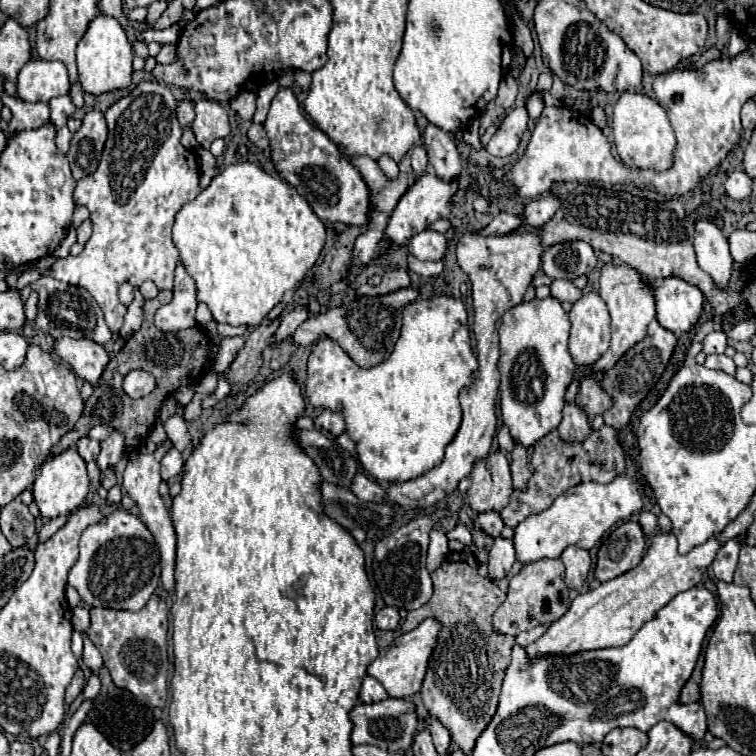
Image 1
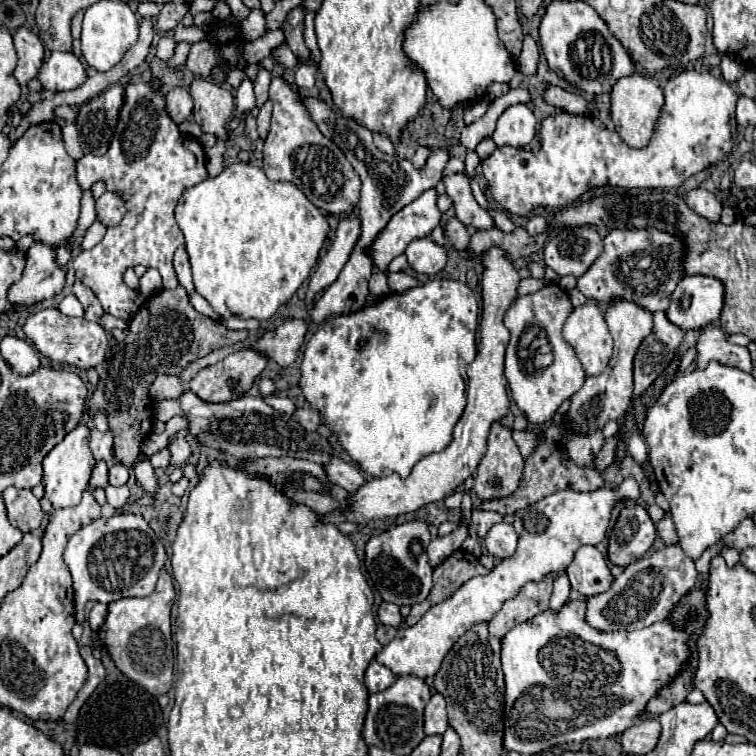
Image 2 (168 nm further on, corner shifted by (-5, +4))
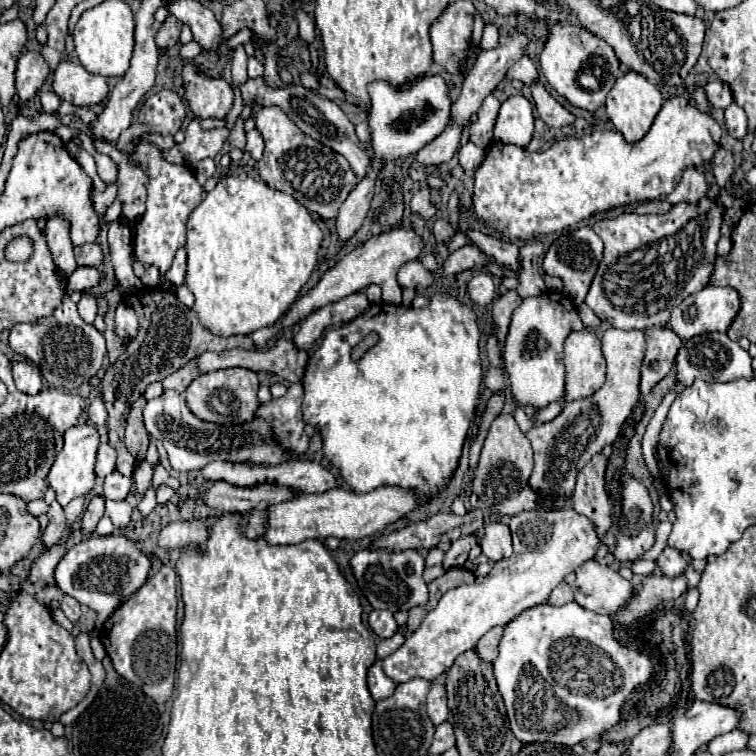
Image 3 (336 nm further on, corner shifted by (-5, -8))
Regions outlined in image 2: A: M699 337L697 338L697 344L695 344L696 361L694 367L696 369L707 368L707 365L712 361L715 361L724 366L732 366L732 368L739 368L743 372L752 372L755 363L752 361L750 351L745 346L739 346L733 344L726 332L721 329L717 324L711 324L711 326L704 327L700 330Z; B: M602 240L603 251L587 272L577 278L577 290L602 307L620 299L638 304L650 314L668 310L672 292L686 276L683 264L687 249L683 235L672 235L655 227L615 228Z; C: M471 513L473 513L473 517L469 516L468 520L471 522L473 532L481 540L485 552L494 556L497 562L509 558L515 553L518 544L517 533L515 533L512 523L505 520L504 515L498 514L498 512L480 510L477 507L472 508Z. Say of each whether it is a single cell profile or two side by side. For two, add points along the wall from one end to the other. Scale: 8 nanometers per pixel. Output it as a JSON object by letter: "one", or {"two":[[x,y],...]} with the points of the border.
{"A":"one","B":"one","C":{"two":[[504,520],[495,523],[481,540]]}}

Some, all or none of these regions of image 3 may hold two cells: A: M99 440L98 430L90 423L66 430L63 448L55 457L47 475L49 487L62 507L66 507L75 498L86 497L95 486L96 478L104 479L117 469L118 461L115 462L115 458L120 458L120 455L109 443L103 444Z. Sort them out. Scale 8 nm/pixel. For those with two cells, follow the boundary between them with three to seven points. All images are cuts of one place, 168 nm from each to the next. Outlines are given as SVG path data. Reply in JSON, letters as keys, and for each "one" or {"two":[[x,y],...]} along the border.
{"A":{"two":[[100,443],[96,449],[93,467],[96,477]]}}

